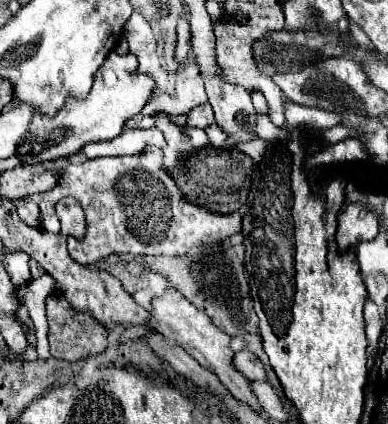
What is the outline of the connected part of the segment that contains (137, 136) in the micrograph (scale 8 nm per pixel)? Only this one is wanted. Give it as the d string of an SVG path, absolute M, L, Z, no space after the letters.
M126 128L112 140L96 142L84 146L80 152L88 158L102 158L102 156L126 156L126 154L140 154L146 146L164 148L166 140L158 128Z

